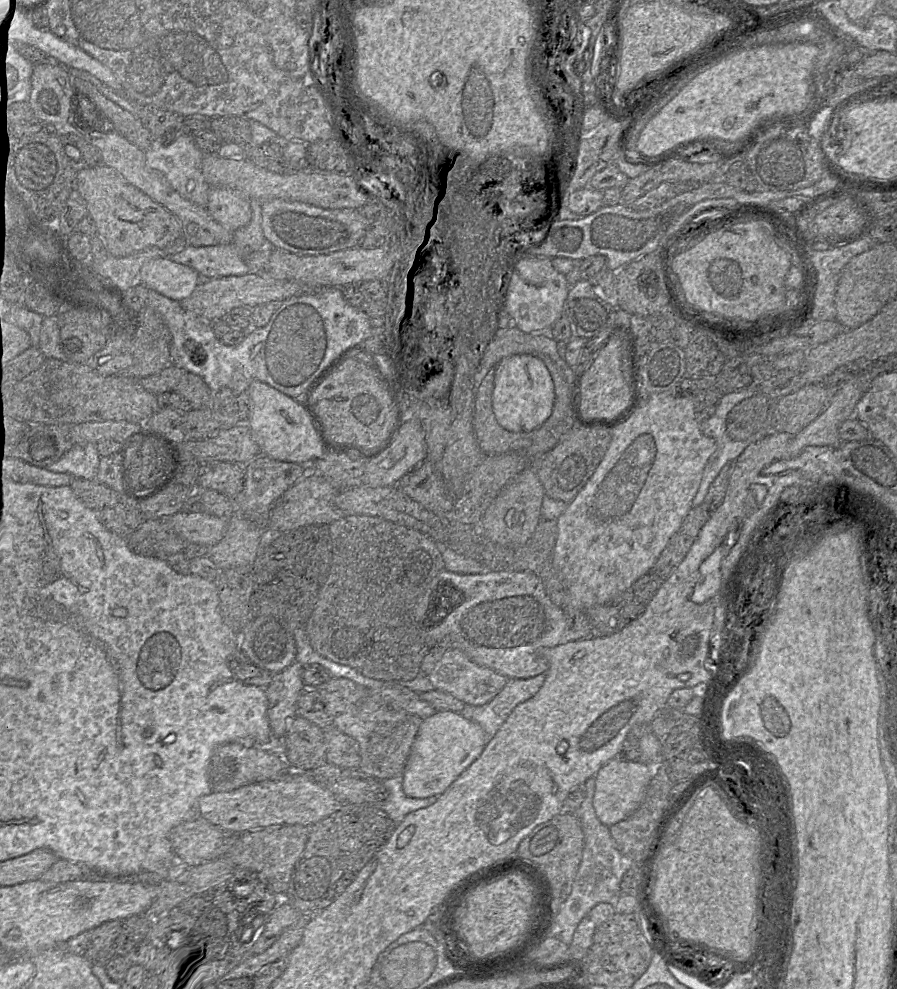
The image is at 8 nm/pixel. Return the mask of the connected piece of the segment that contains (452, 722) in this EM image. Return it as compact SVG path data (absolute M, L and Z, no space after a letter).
M437 711L421 723L403 772L403 790L411 798L440 796L483 752L486 735L482 727L460 713Z

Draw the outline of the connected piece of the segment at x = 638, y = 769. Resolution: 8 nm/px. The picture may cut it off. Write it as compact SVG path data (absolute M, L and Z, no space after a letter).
M616 757L596 774L593 807L599 821L607 827L628 818L639 809L644 801L647 787L653 778L654 765L632 762Z

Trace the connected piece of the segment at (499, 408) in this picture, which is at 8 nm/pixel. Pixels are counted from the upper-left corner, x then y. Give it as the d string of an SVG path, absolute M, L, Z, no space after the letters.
M513 355L496 367L492 394L493 412L500 426L510 432L530 432L551 416L555 402L554 383L545 363L537 355Z

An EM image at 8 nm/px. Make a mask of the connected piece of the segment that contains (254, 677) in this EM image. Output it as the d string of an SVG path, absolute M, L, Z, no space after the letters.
M236 649L227 659L227 665L236 680L246 686L266 690L274 675L254 664L240 649Z

